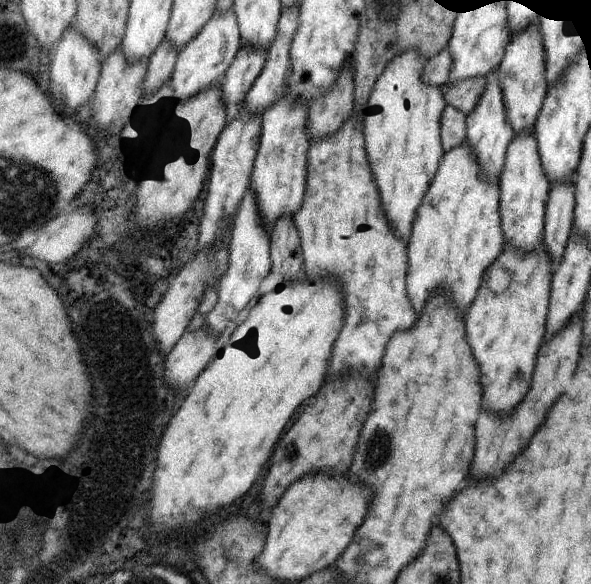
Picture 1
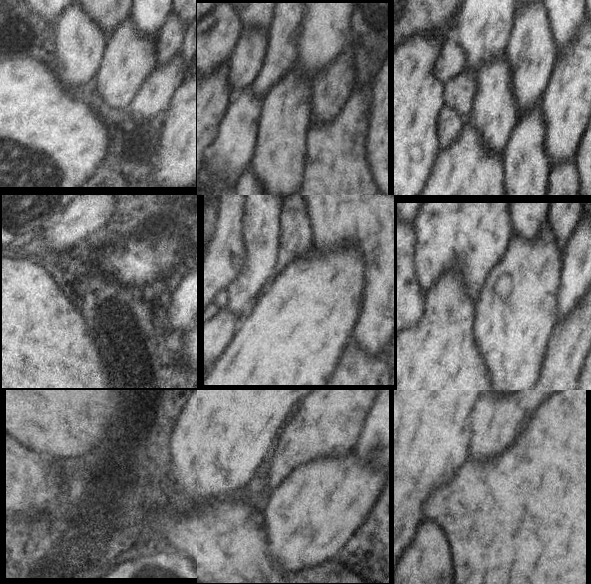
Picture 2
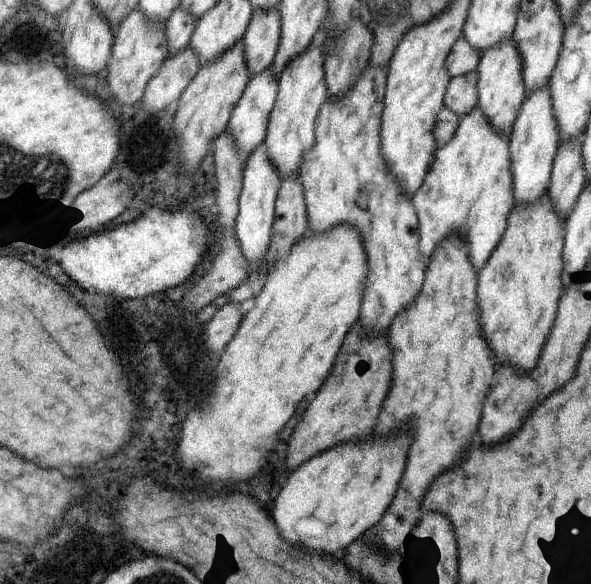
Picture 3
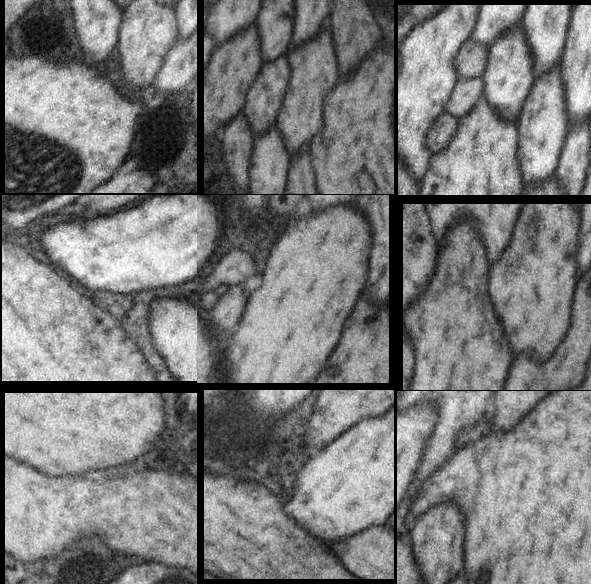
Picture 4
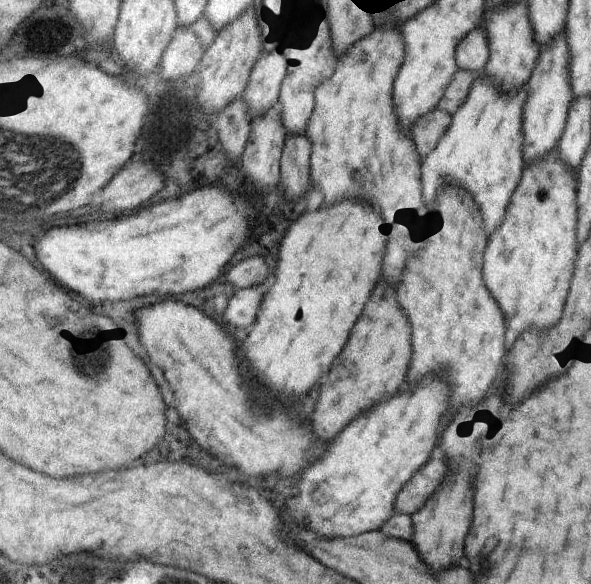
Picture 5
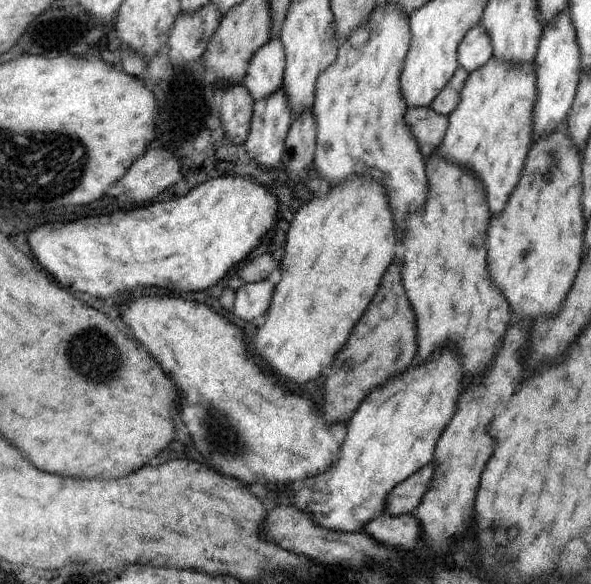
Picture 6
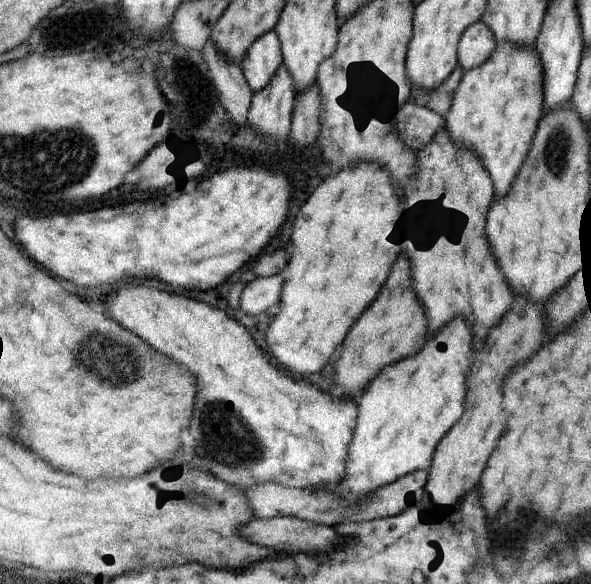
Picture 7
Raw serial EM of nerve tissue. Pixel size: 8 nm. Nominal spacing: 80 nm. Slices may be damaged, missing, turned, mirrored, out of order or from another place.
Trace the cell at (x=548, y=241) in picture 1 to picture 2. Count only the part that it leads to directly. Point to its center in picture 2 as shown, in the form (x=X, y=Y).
(x=567, y=210)

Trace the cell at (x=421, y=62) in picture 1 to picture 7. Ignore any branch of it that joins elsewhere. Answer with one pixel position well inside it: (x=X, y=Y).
(x=439, y=21)

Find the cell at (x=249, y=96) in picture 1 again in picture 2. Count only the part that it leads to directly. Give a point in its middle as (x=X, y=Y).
(x=283, y=53)

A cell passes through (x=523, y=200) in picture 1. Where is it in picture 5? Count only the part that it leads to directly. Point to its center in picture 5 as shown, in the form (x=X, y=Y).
(x=550, y=94)

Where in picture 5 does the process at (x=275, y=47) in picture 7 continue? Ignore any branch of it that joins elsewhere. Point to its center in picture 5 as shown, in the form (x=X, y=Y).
(x=262, y=90)

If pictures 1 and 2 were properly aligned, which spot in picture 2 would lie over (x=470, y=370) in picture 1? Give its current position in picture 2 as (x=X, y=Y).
(x=473, y=378)

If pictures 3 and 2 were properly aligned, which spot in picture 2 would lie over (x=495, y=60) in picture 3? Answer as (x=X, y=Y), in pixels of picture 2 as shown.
(x=494, y=60)

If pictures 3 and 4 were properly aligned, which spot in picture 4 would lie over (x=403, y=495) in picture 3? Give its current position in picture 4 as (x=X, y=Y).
(x=406, y=496)

